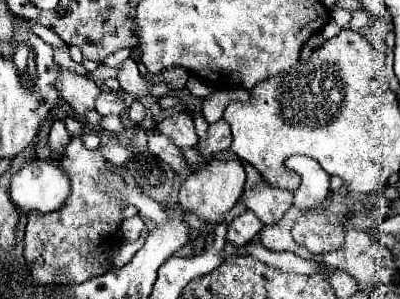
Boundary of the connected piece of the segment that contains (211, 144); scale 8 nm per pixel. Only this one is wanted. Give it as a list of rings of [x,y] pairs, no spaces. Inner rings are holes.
[[[212,123],[208,129],[208,137],[202,147],[198,147],[204,159],[210,159],[214,151],[224,151],[230,147],[230,125],[228,123]]]

